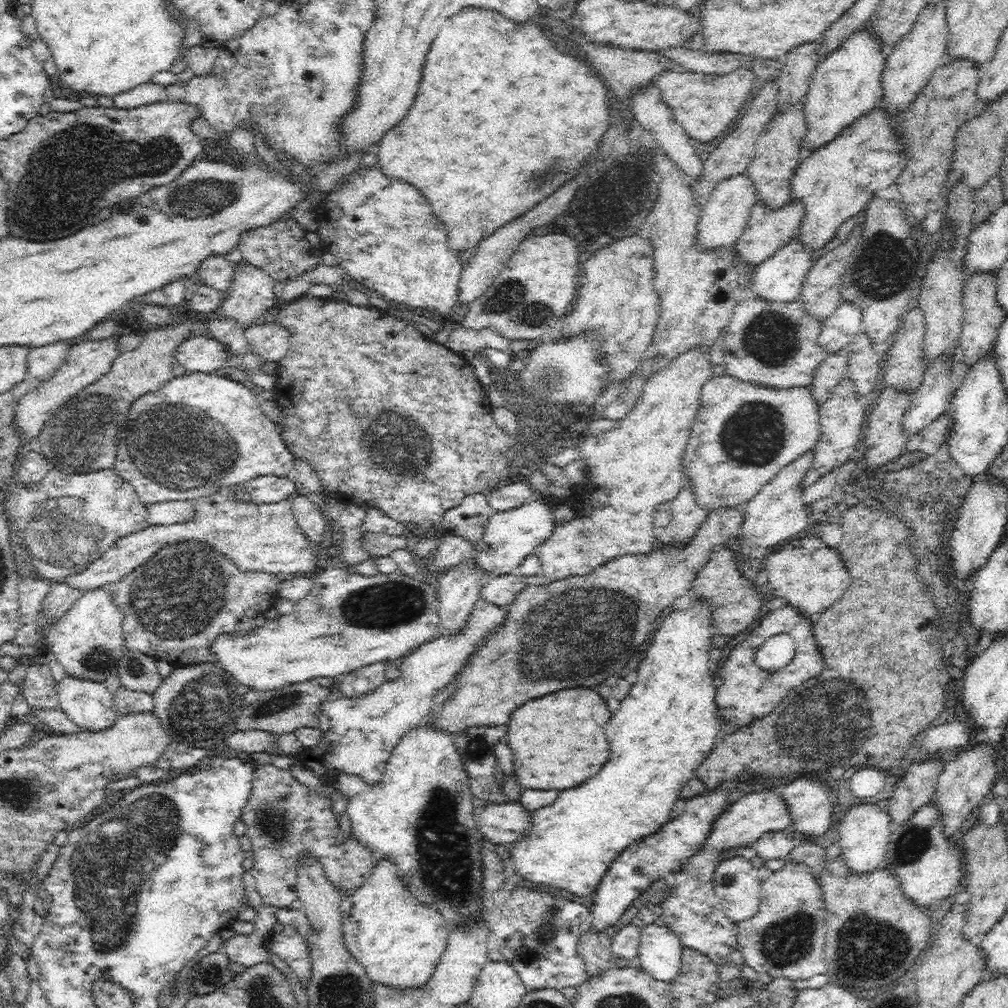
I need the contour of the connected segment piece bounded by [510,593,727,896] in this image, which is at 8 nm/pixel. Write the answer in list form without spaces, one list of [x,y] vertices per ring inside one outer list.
[[[691,593],[692,602],[690,606],[686,606],[683,610],[672,610],[664,618],[664,622],[660,624],[660,628],[654,632],[654,640],[650,644],[650,648],[646,650],[646,656],[642,658],[642,662],[638,664],[638,680],[632,686],[628,698],[622,700],[620,710],[610,718],[608,726],[606,726],[606,734],[608,734],[608,742],[610,742],[610,760],[606,762],[606,766],[592,778],[586,780],[584,784],[580,784],[578,788],[568,788],[564,790],[558,800],[548,806],[542,808],[534,814],[534,828],[532,828],[532,836],[528,836],[524,842],[510,850],[511,858],[515,861],[516,871],[519,871],[523,878],[534,882],[534,884],[547,884],[554,887],[569,890],[578,896],[586,896],[594,892],[596,884],[600,882],[600,878],[604,876],[604,872],[608,870],[610,863],[614,860],[624,848],[627,848],[631,843],[637,842],[639,839],[645,838],[653,834],[661,824],[668,821],[675,809],[680,805],[680,790],[691,780],[695,779],[695,770],[702,763],[702,760],[707,758],[710,748],[718,741],[722,734],[722,728],[727,723],[727,719],[719,713],[717,703],[718,685],[712,672],[710,672],[710,658],[708,652],[712,650],[712,637],[717,632],[715,626],[715,604],[713,600],[699,596],[699,594]]]

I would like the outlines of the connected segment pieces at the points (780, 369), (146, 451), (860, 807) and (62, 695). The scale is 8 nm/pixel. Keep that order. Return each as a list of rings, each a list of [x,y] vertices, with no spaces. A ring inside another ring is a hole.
[[[752,293],[747,300],[738,302],[725,334],[724,357],[727,374],[738,376],[742,380],[753,380],[760,384],[775,384],[790,388],[796,385],[813,383],[815,370],[830,356],[830,351],[819,343],[822,320],[808,313],[801,298],[793,302],[772,301],[760,294]]]
[[[195,371],[192,373],[184,373],[180,377],[174,377],[164,384],[160,384],[160,388],[150,392],[144,392],[140,396],[136,396],[126,410],[124,416],[125,422],[119,429],[112,434],[115,439],[115,453],[114,464],[112,470],[123,478],[127,483],[132,485],[134,492],[138,495],[138,500],[145,507],[151,504],[156,504],[171,500],[190,500],[201,501],[208,493],[215,491],[225,491],[227,488],[238,482],[244,482],[248,478],[254,476],[270,475],[276,478],[291,477],[292,476],[292,453],[285,442],[285,437],[282,437],[282,431],[278,426],[271,423],[266,416],[260,412],[259,399],[256,396],[256,391],[252,391],[241,385],[240,382],[233,381],[227,377],[223,377],[220,373],[202,373]]]
[[[873,801],[854,804],[844,814],[842,824],[840,824],[838,842],[842,848],[841,854],[852,870],[870,872],[872,868],[886,864],[891,830],[894,828],[889,812],[888,808],[882,808]]]
[[[67,674],[57,688],[59,709],[85,729],[108,728],[116,720],[112,692],[104,682]]]

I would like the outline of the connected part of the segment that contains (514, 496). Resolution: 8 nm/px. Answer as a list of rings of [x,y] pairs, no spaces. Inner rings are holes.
[[[528,480],[501,483],[501,487],[488,491],[487,499],[495,511],[507,511],[532,501],[536,492]]]

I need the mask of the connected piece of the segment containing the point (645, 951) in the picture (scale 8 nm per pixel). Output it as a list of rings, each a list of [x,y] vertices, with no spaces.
[[[654,923],[644,926],[640,937],[638,955],[643,971],[659,981],[675,981],[684,961],[689,959],[680,937],[668,925]]]

